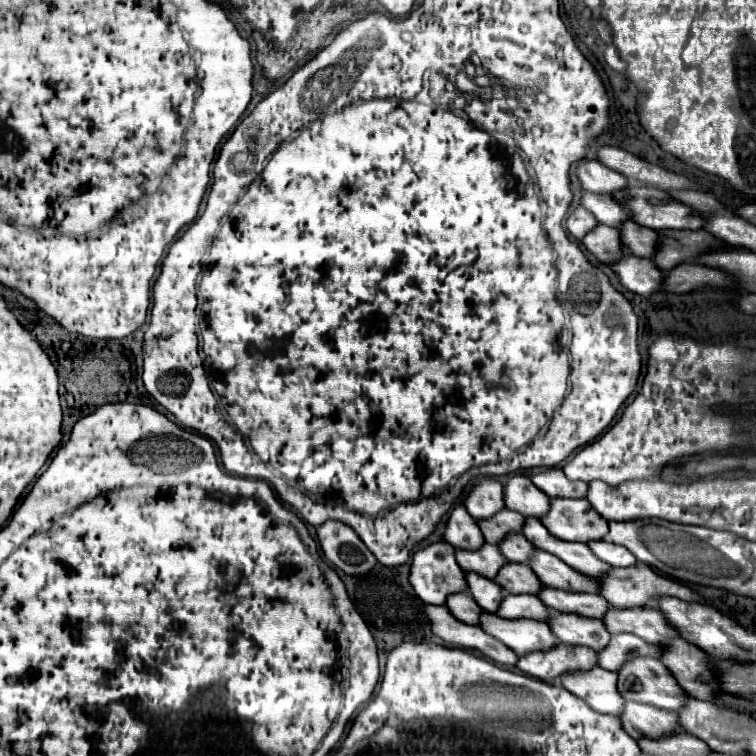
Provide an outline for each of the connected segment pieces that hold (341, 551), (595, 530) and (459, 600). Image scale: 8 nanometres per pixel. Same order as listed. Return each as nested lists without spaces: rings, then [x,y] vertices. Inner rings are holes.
[[[326,521],[316,529],[316,535],[326,559],[346,575],[364,575],[376,565],[370,549],[344,523]]]
[[[552,499],[542,525],[562,541],[586,543],[608,533],[608,521],[586,499]]]
[[[452,593],[446,597],[446,607],[454,617],[458,617],[466,625],[478,625],[478,615],[482,609],[474,603],[474,599],[468,593]]]

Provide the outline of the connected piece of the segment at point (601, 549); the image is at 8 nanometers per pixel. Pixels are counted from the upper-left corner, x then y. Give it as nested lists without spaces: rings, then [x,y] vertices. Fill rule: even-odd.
[[[590,541],[588,547],[590,547],[590,551],[594,551],[594,555],[598,555],[598,559],[610,563],[610,567],[614,567],[614,569],[636,565],[634,555],[622,545],[614,545],[614,543],[606,543],[606,541]]]

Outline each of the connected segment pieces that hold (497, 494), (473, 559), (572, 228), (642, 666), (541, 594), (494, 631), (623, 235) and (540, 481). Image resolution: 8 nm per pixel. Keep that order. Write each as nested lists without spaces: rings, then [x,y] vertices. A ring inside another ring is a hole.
[[[492,477],[478,481],[470,489],[470,493],[466,495],[464,507],[474,519],[492,517],[496,511],[500,511],[504,507],[502,483],[498,479],[492,479]]]
[[[484,543],[476,551],[466,551],[466,549],[454,549],[456,553],[456,563],[460,565],[462,571],[474,571],[478,575],[494,579],[498,569],[506,563],[506,559],[500,555],[496,545]]]
[[[578,207],[574,211],[570,211],[570,217],[566,221],[566,227],[568,231],[576,237],[576,239],[582,239],[590,229],[596,227],[596,219],[592,213],[588,213],[586,209]]]
[[[632,655],[632,659],[620,667],[618,691],[624,697],[632,697],[632,701],[668,711],[678,711],[688,701],[688,695],[668,669],[658,659],[642,655]]]
[[[544,587],[536,595],[538,595],[538,599],[542,599],[542,603],[548,609],[564,611],[564,613],[578,613],[584,617],[596,617],[598,619],[608,609],[608,603],[598,595],[562,591],[562,589],[554,589],[554,587]]]
[[[496,613],[480,615],[480,627],[488,635],[494,635],[500,643],[506,643],[516,655],[526,655],[530,651],[550,649],[558,639],[550,633],[548,623],[534,619],[502,619]]]
[[[626,221],[622,223],[622,227],[618,227],[620,231],[620,239],[622,245],[636,257],[652,257],[654,249],[656,249],[656,241],[658,241],[658,233],[654,229],[636,225],[634,221]]]
[[[558,467],[540,471],[540,473],[532,475],[530,479],[548,497],[584,497],[586,495],[586,483],[570,481]]]

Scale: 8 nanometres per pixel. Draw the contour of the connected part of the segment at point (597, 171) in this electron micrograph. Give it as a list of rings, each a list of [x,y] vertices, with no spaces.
[[[582,161],[576,169],[582,189],[592,193],[612,193],[626,187],[626,177],[614,169],[606,169],[600,161]]]

